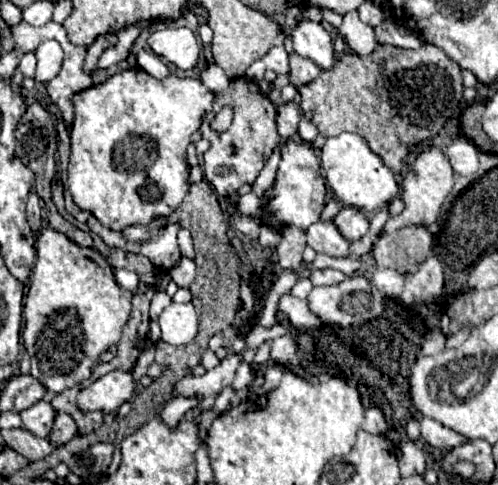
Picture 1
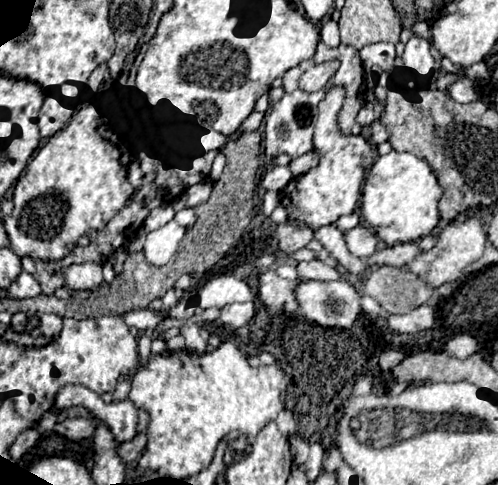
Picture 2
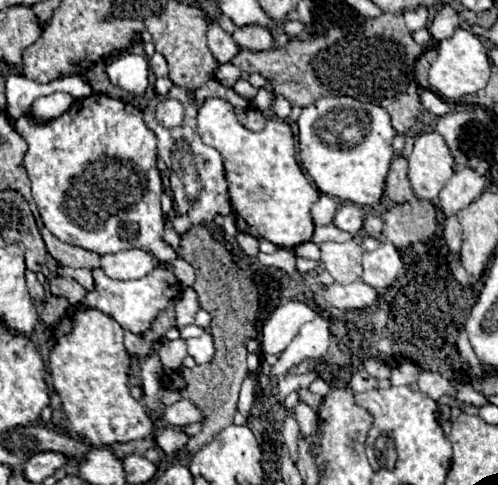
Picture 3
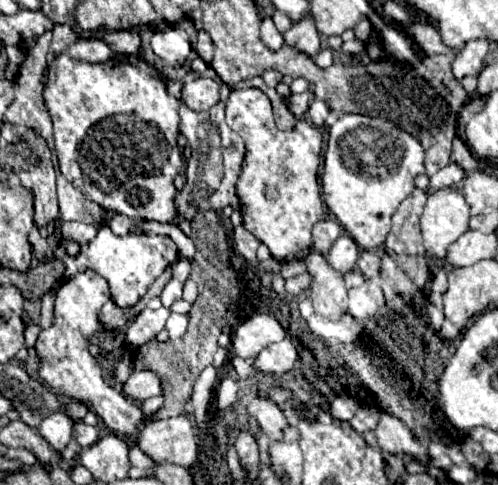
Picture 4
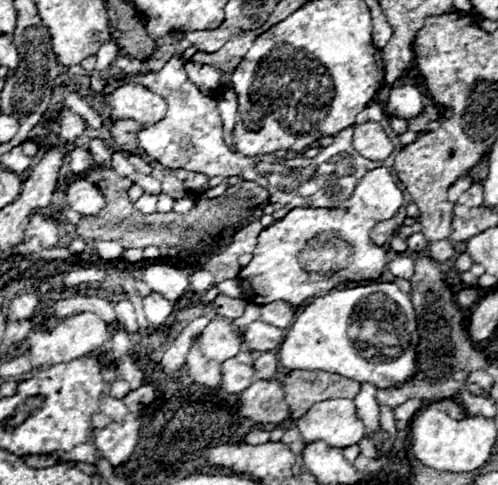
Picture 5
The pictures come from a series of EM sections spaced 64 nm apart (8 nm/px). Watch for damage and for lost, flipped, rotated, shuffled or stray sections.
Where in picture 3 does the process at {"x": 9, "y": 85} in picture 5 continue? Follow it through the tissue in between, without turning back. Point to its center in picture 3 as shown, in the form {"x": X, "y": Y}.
{"x": 14, "y": 448}

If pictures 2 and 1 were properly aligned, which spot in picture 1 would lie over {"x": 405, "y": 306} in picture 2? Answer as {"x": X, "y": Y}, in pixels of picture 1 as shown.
{"x": 417, "y": 265}

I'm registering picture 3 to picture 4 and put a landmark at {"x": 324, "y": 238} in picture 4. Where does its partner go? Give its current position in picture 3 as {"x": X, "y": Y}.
{"x": 325, "y": 219}

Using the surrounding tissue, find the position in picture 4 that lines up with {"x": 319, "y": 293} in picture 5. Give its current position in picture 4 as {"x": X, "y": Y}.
{"x": 320, "y": 193}

